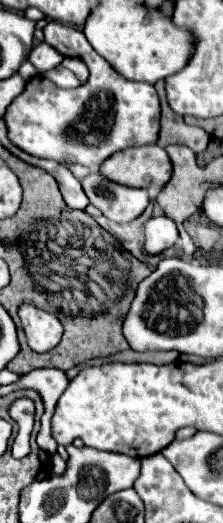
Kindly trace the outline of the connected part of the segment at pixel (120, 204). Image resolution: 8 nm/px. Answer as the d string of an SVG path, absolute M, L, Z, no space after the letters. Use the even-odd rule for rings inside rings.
M99 172L89 174L81 180L83 190L93 206L97 206L103 216L117 224L129 224L139 218L149 206L149 194L143 188L125 188L99 176Z

